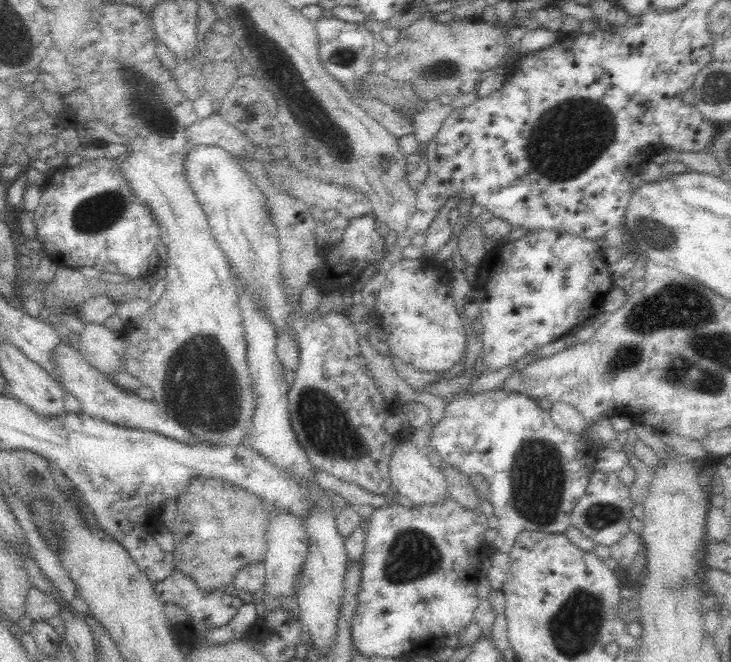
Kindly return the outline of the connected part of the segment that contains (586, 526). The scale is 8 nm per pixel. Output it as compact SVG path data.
M594 472L589 481L586 493L576 504L571 517L571 526L594 542L596 547L612 547L625 534L630 532L629 524L634 519L631 509L634 502L630 497L630 488L623 486L616 472Z

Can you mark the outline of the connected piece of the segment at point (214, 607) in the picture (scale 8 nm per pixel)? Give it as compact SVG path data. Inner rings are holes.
M174 570L166 580L154 584L156 595L163 603L182 606L194 622L204 621L208 628L227 625L243 605L243 601L223 590L204 592L183 572Z

